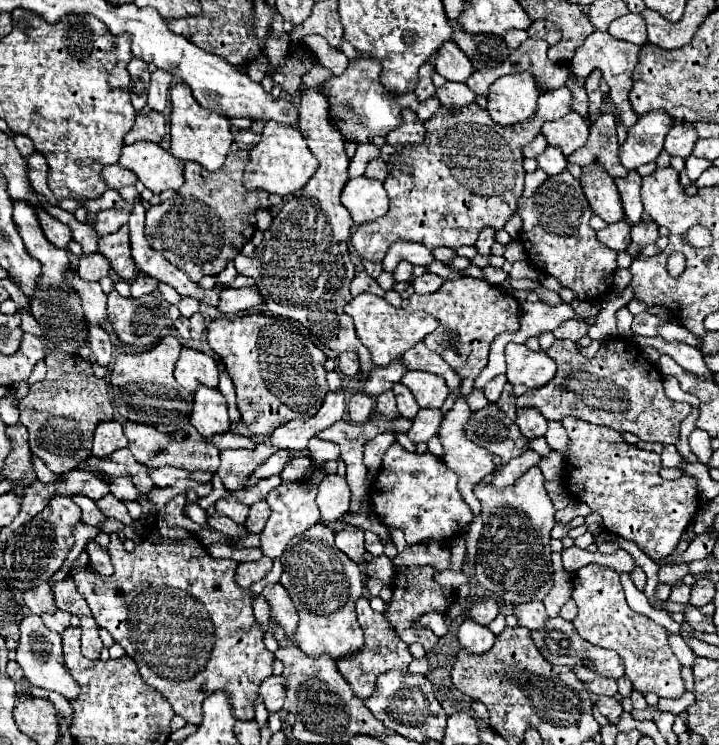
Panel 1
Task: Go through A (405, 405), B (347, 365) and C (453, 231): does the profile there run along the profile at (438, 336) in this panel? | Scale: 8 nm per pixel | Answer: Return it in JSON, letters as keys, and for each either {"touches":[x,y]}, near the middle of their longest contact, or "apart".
{"A":"apart","B":"apart","C":"apart"}

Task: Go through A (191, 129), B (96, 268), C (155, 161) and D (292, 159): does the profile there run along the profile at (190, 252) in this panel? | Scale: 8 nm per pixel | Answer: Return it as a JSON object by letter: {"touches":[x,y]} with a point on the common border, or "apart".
{"A":{"touches":[206,168]},"B":"apart","C":{"touches":[183,176]},"D":{"touches":[244,185]}}

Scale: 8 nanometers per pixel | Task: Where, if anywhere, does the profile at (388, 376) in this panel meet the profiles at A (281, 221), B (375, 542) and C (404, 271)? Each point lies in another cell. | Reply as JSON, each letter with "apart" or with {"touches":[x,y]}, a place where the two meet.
{"A":{"touches":[369,375]},"B":"apart","C":"apart"}

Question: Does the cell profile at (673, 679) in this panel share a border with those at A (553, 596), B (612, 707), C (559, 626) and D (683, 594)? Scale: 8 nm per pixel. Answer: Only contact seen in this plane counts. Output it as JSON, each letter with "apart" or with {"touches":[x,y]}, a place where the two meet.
{"A":{"touches":[571,585]},"B":"apart","C":{"touches":[600,646]},"D":"apart"}

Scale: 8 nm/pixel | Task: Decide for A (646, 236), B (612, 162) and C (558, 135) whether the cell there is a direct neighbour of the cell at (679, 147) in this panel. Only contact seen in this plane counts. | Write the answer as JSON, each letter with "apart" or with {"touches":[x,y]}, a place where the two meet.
{"A":"apart","B":"apart","C":"apart"}

